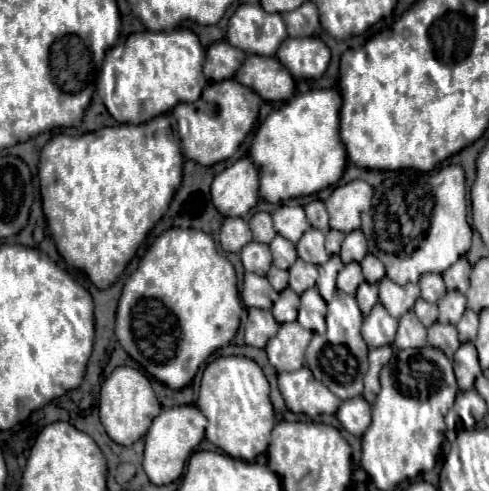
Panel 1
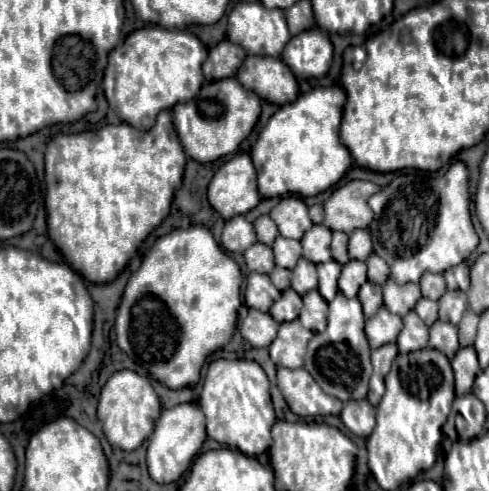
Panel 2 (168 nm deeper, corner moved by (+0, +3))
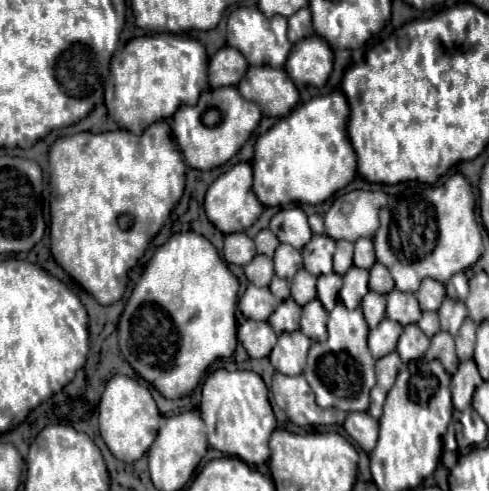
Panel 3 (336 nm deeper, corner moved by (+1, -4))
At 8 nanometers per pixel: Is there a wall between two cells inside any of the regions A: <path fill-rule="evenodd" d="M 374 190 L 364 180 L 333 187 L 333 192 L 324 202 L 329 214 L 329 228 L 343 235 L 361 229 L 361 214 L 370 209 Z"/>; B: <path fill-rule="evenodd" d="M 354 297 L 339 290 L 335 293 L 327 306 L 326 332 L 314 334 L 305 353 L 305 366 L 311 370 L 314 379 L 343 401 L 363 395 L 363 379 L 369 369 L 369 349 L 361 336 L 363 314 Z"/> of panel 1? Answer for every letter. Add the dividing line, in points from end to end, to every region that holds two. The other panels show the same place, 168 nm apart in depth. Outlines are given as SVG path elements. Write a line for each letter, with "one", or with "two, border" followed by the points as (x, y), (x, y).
A: one
B: one

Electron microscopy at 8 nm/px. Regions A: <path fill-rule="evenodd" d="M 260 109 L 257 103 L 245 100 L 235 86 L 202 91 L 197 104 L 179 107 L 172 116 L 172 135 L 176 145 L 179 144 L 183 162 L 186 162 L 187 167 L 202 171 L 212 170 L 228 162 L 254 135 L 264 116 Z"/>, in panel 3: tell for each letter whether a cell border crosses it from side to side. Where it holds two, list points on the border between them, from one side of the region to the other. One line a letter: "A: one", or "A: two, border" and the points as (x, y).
A: one

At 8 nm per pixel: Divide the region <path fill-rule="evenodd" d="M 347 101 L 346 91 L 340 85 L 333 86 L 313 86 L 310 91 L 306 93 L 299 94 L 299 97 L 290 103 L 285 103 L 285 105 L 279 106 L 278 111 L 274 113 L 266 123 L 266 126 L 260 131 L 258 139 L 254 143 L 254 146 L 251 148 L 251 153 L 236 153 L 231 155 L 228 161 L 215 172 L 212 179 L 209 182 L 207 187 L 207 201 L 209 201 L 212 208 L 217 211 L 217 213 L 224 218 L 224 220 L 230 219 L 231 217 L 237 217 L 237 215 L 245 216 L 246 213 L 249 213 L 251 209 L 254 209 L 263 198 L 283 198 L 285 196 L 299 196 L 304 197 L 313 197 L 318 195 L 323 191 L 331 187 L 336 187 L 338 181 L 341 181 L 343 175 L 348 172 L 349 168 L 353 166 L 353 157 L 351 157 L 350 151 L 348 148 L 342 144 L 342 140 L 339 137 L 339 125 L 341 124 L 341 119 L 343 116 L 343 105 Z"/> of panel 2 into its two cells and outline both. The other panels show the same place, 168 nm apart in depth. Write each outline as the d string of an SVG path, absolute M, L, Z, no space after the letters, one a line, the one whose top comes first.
M340 85L313 86L290 103L279 106L260 131L251 148L251 160L257 171L257 189L263 198L285 196L313 197L336 187L353 166L348 148L339 137L346 91Z
M236 153L215 172L207 187L207 201L224 220L245 216L263 199L257 189L257 171L250 153Z

